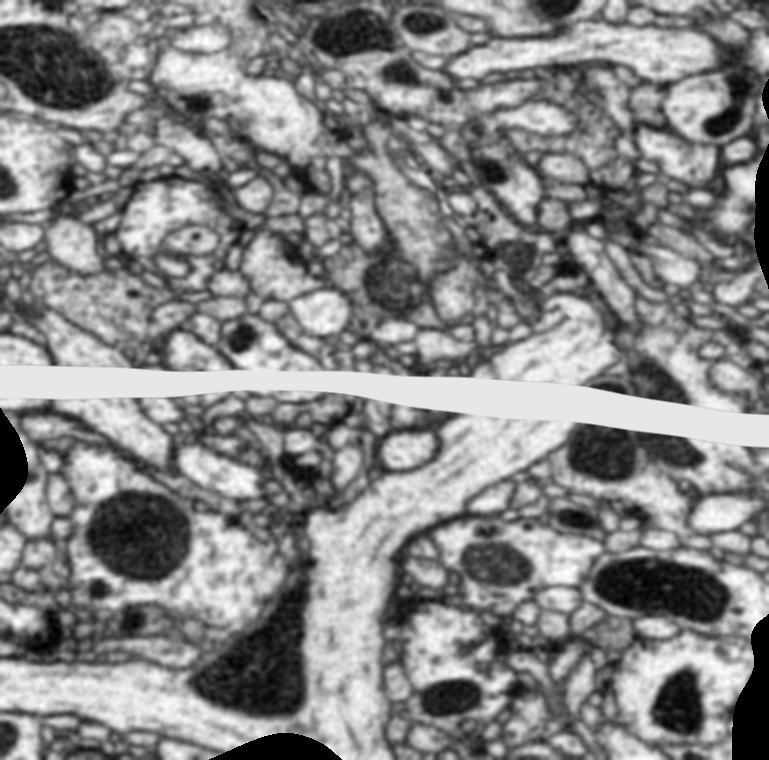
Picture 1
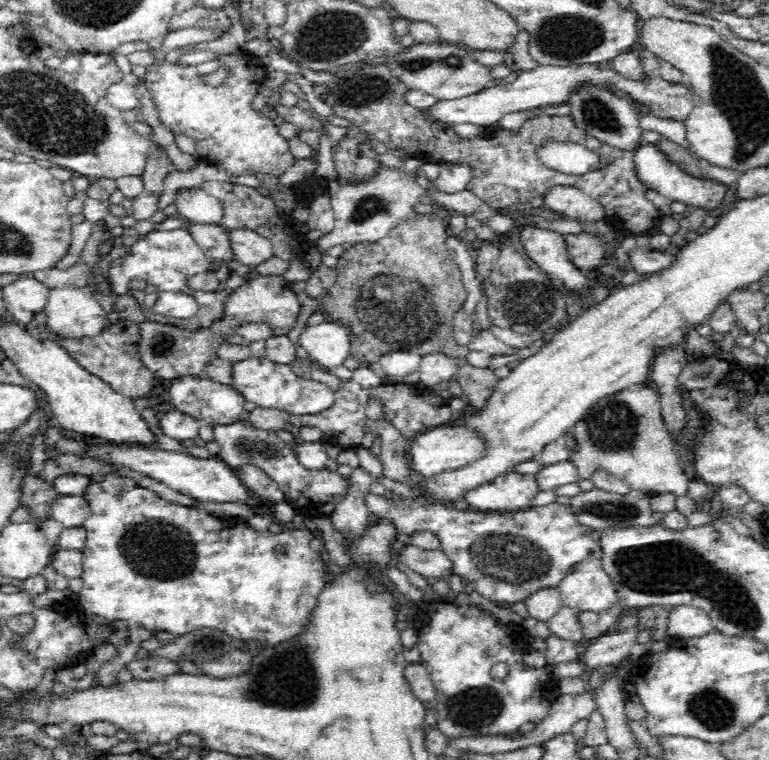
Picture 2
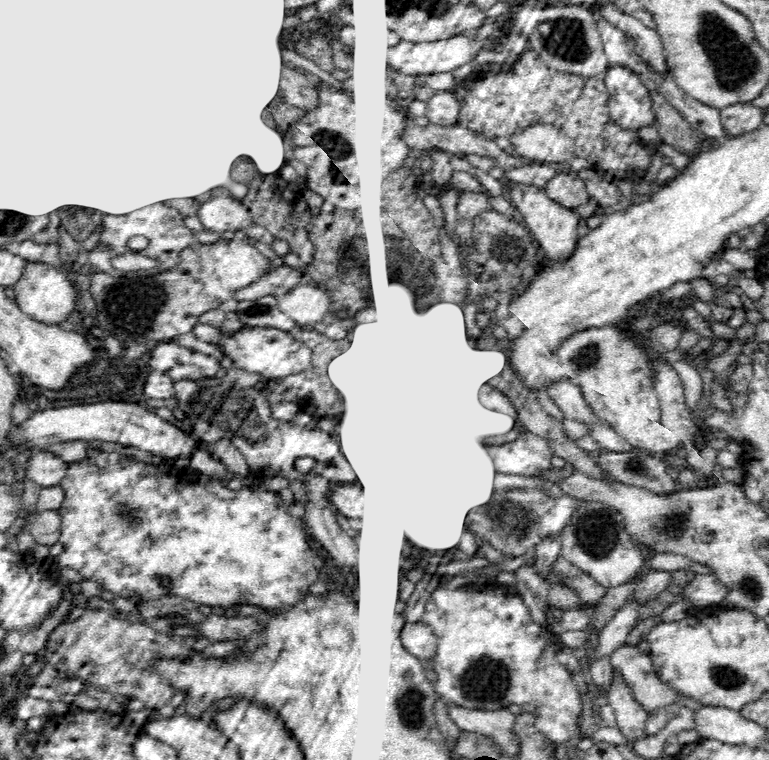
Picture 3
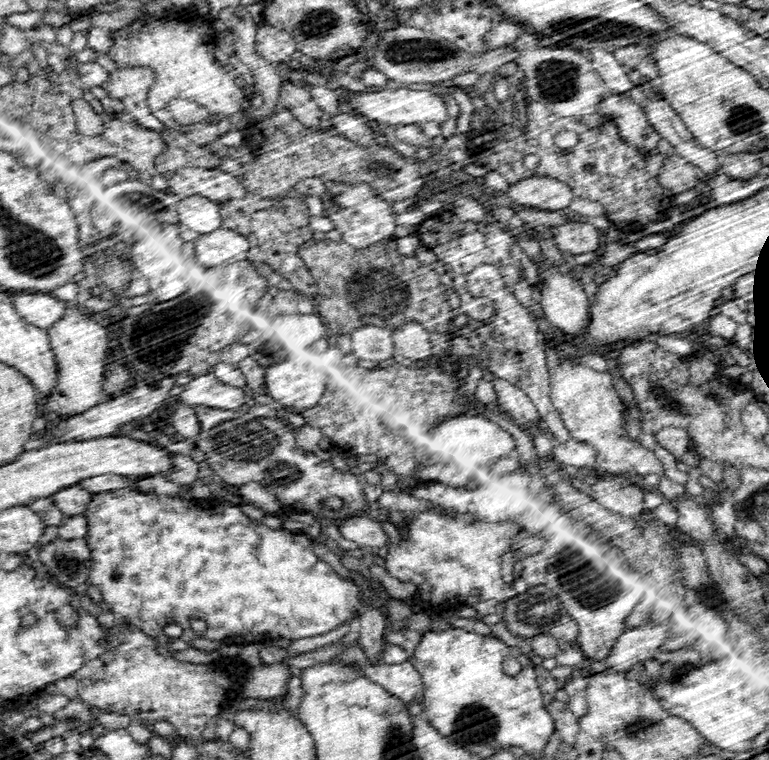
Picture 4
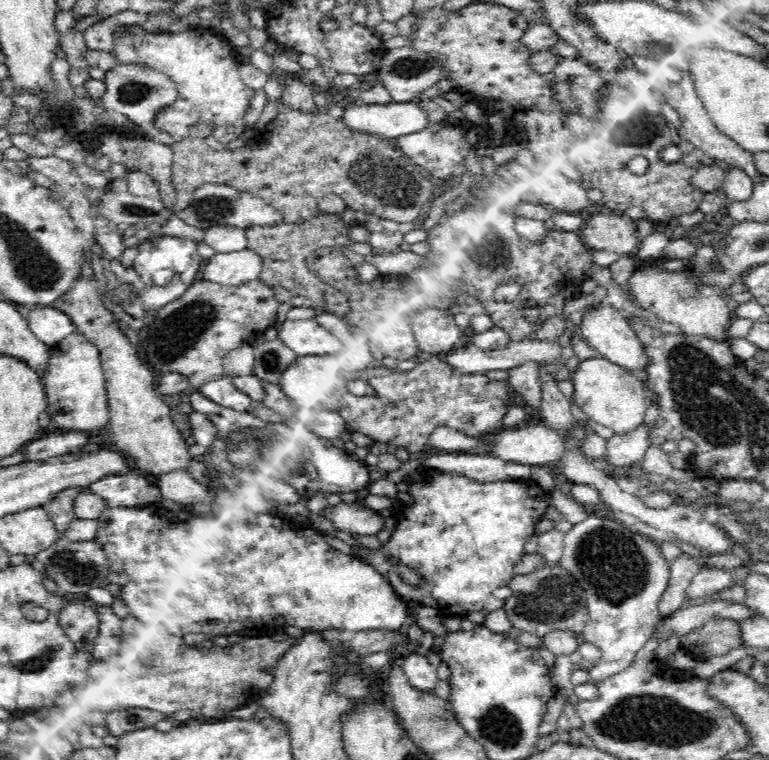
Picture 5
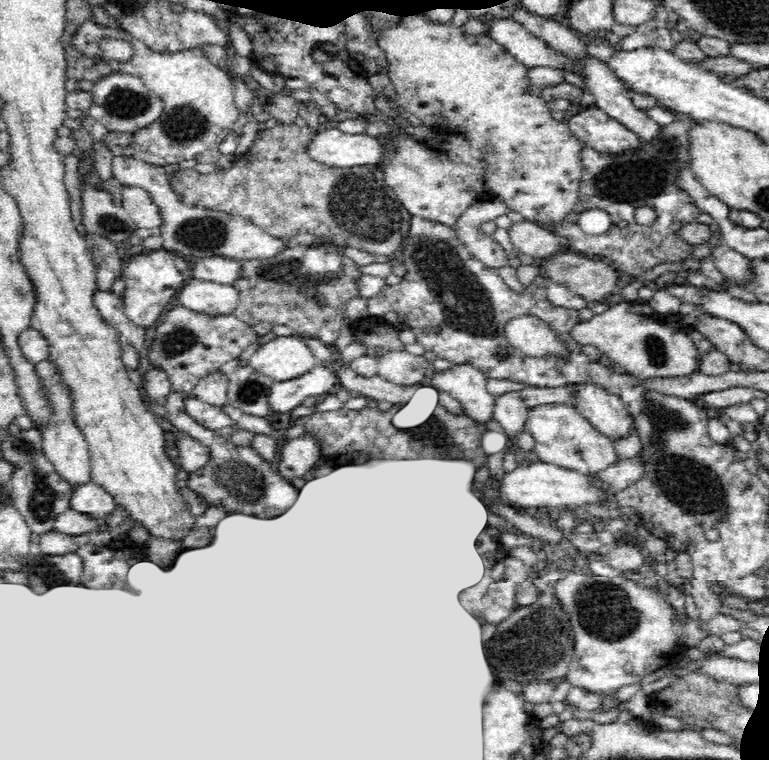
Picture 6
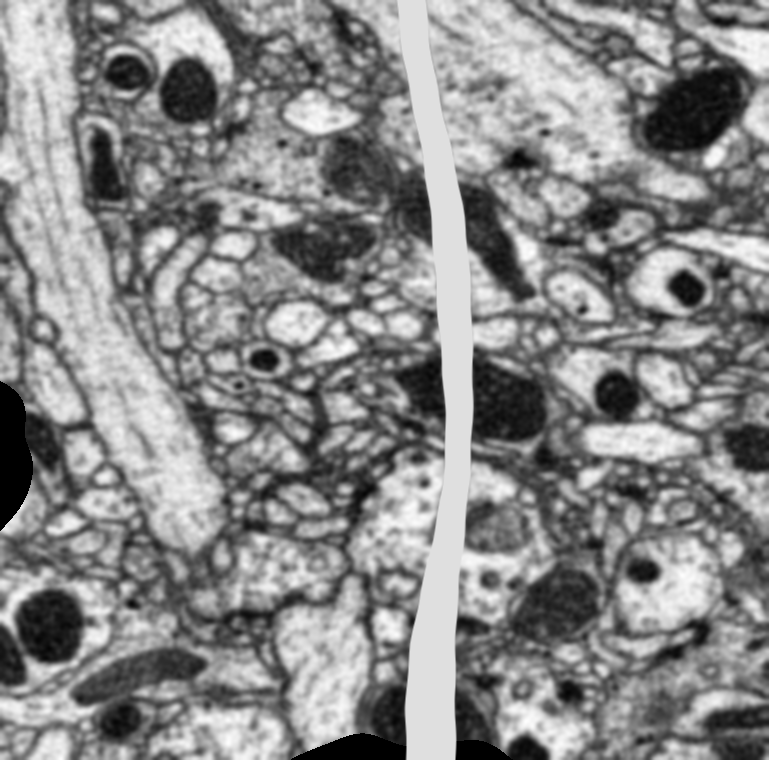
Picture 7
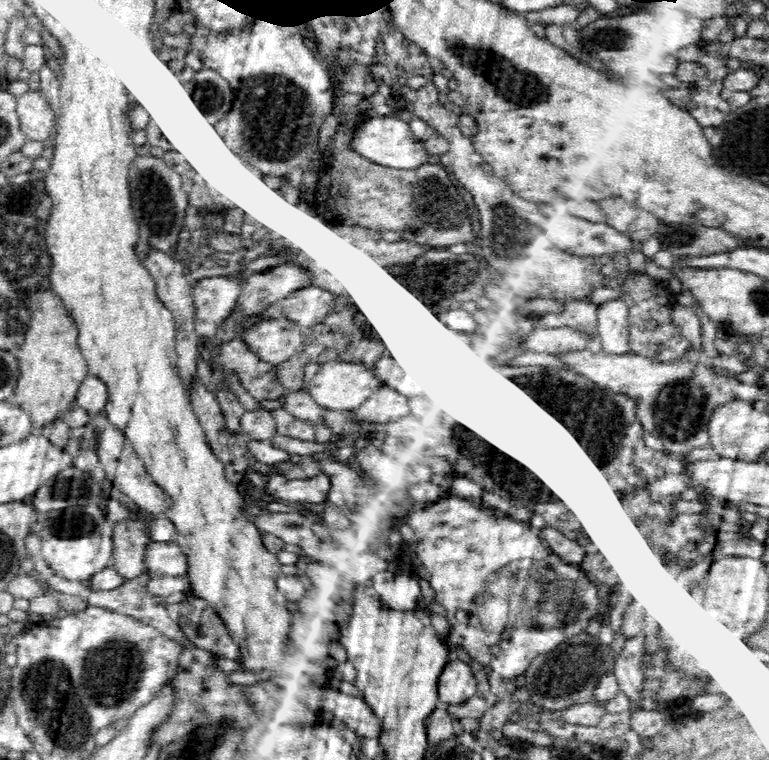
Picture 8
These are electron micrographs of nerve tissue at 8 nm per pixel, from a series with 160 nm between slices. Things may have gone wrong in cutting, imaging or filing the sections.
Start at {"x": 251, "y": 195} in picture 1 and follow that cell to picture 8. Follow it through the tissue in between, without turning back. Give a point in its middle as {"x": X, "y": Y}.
{"x": 276, "y": 339}

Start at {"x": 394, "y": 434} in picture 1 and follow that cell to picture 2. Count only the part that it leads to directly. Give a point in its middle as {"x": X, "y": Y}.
{"x": 444, "y": 448}

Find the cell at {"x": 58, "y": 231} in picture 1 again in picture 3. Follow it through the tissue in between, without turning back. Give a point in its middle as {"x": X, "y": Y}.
{"x": 45, "y": 293}

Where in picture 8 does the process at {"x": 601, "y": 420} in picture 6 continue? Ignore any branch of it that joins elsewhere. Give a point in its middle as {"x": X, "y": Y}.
{"x": 737, "y": 431}

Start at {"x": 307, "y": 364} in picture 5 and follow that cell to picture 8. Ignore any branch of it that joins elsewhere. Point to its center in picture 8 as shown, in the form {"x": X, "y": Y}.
{"x": 385, "y": 406}

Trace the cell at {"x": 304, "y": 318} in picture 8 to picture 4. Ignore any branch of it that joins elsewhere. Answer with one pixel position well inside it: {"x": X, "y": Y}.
{"x": 199, "y": 213}

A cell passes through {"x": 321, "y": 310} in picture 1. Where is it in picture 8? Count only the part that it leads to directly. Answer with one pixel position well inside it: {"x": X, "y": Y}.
{"x": 340, "y": 387}

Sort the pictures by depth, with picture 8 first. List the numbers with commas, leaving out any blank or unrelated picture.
8, 7, 6, 5, 4, 3, 2, 1

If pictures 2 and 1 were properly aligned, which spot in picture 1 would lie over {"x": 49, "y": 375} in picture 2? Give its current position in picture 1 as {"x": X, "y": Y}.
{"x": 45, "y": 323}

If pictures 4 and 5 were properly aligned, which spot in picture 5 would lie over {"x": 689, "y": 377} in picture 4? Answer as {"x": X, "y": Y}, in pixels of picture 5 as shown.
{"x": 717, "y": 378}

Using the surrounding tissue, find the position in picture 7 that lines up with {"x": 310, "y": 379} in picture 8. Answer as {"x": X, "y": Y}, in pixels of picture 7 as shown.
{"x": 264, "y": 314}

